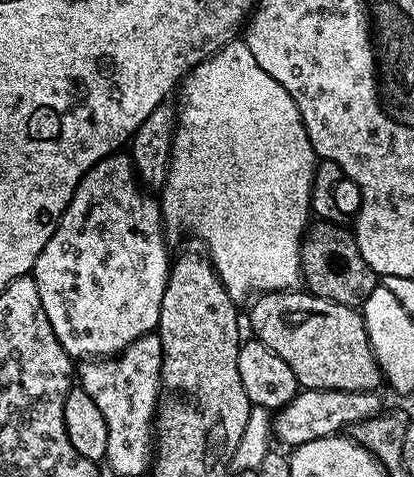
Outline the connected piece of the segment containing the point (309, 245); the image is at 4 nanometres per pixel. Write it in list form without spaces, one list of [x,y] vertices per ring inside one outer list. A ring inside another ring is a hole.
[[[318,219],[302,238],[302,280],[314,296],[354,307],[366,300],[380,278],[364,263],[360,247],[349,228]]]

